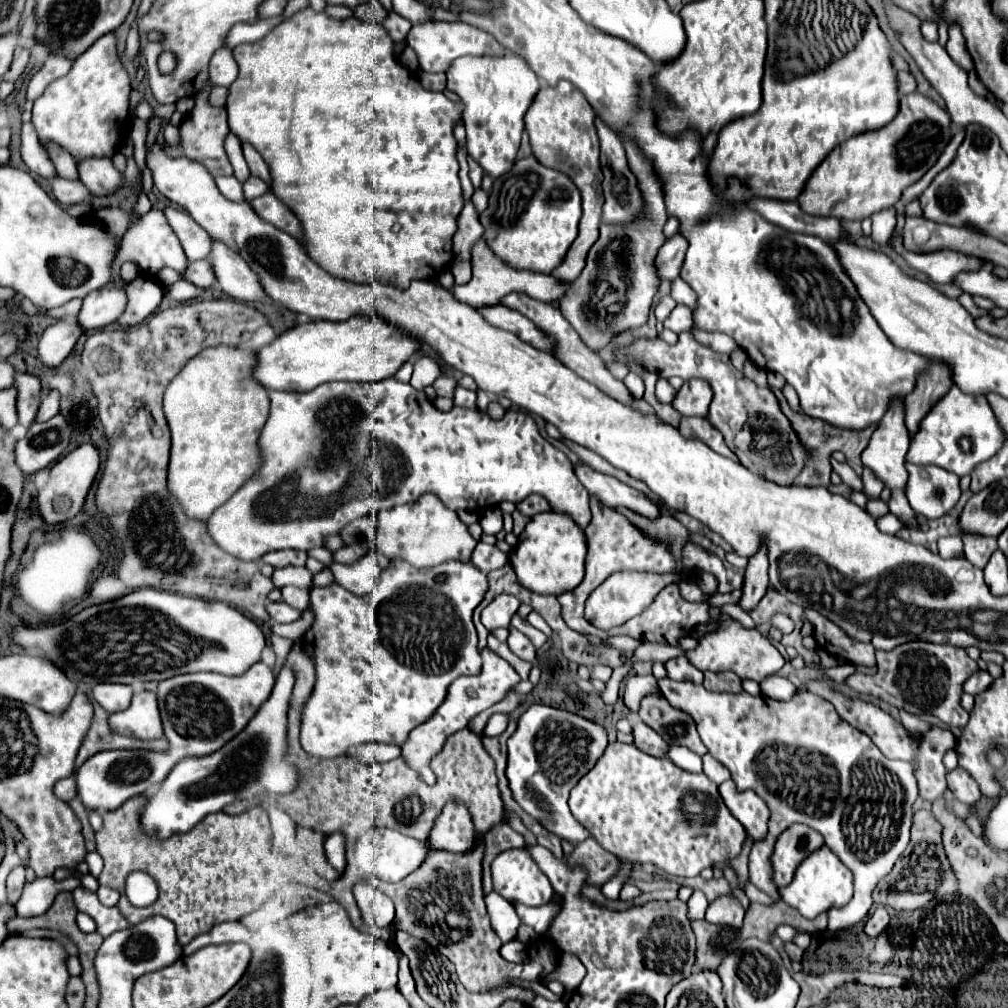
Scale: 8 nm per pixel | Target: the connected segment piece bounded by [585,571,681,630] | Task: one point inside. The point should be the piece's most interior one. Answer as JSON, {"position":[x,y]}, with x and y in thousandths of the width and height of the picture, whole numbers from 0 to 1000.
{"position":[617,590]}

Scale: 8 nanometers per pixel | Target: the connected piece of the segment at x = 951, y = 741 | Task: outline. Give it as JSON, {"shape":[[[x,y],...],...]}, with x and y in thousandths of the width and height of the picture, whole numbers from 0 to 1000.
{"shape":[[[924,721],[916,729],[914,739],[906,745],[912,787],[924,797],[930,791],[934,791],[934,787],[939,783],[939,777],[938,777],[939,765],[936,761],[936,749],[945,741],[947,741],[947,729],[941,723]]]}

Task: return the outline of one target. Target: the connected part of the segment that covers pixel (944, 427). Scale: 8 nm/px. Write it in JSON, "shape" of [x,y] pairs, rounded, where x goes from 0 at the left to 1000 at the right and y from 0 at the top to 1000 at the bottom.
{"shape":[[[945,382],[943,388],[934,398],[930,398],[914,418],[910,432],[904,434],[900,457],[908,461],[930,461],[949,469],[951,473],[963,471],[969,461],[981,457],[981,453],[985,453],[995,443],[995,432],[997,430],[979,396],[959,392]]]}

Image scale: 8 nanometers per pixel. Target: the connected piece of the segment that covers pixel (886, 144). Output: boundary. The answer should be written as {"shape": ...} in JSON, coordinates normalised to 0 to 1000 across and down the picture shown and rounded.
{"shape":[[[904,92],[894,96],[892,112],[888,114],[886,120],[882,120],[874,128],[860,130],[840,138],[818,156],[818,160],[803,176],[797,191],[791,195],[793,205],[803,213],[828,215],[832,219],[856,219],[858,215],[864,215],[870,209],[886,205],[892,199],[896,188],[910,182],[928,164],[928,160],[932,158],[932,154],[936,152],[938,144],[943,138],[941,124],[943,124],[941,112],[922,96],[914,92]]]}

